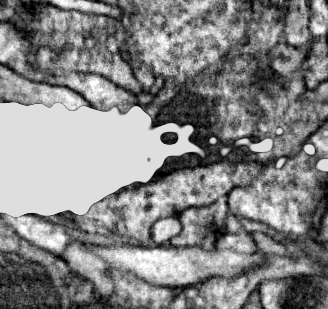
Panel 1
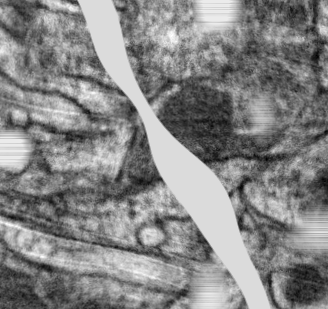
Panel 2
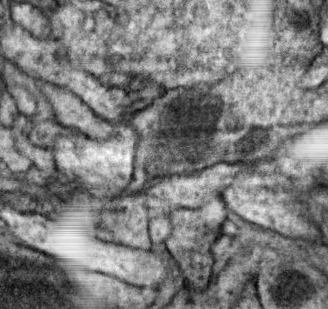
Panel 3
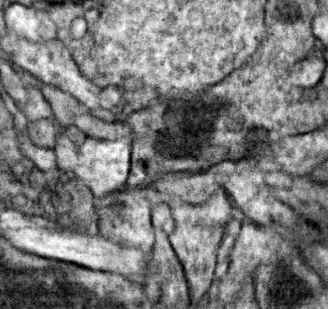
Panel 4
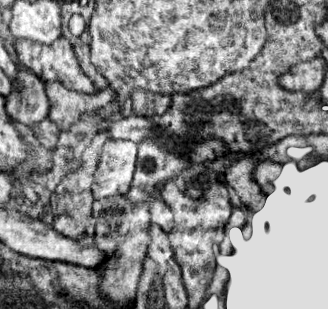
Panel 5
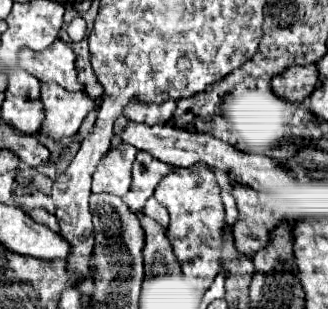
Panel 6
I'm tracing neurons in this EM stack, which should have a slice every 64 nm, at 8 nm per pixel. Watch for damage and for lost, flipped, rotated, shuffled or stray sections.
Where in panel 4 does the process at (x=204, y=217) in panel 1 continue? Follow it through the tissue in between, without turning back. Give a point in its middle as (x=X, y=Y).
(x=198, y=231)

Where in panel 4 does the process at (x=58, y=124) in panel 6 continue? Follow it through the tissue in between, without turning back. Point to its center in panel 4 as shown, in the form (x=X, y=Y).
(x=108, y=97)

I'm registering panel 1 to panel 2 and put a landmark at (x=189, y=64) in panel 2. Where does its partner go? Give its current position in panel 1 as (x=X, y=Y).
(x=182, y=69)

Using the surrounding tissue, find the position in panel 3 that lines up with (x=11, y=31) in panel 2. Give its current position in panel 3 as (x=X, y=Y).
(x=29, y=29)

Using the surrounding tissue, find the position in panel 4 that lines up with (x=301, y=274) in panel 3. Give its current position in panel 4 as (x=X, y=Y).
(x=300, y=278)

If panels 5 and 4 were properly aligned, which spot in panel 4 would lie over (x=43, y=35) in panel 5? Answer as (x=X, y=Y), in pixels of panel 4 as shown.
(x=40, y=38)

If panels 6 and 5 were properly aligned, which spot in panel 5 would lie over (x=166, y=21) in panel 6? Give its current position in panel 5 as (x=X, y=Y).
(x=165, y=22)

